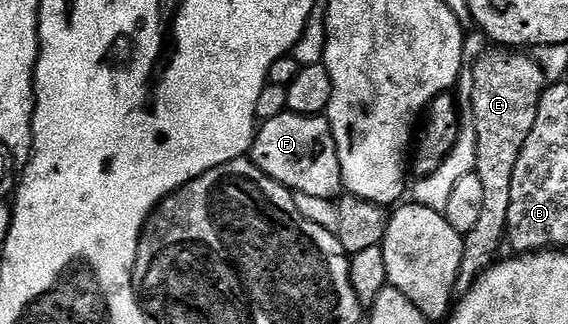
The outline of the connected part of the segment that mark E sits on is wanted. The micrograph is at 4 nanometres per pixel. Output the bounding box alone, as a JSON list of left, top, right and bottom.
[457,49,547,289]

